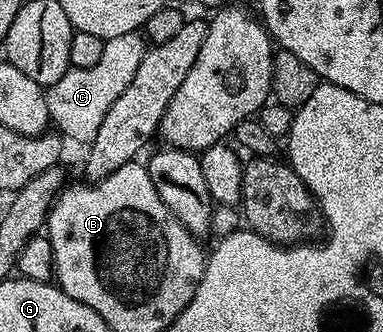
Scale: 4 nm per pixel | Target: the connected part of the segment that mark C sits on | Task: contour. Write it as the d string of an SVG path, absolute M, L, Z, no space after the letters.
M135 32L106 39L104 57L96 64L96 68L71 68L56 80L56 84L45 87L48 104L48 116L53 129L63 139L71 138L74 142L88 144L96 136L100 124L104 124L104 116L108 108L116 104L116 99L123 94L124 88L136 76L136 68L140 68L140 60L144 60L148 42L142 39L141 33Z

